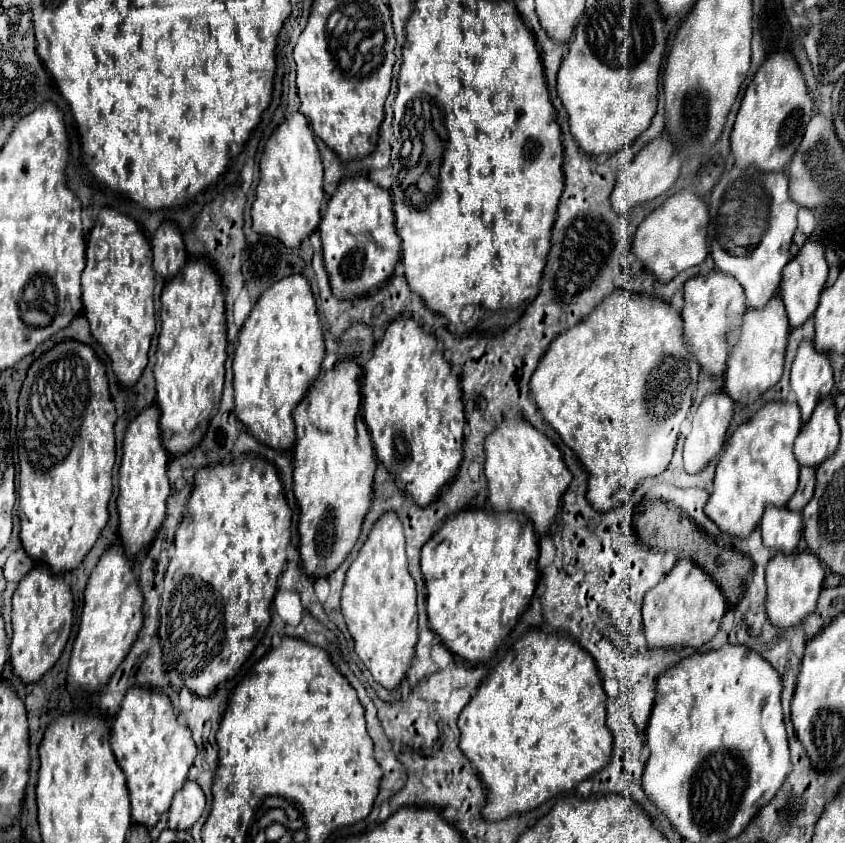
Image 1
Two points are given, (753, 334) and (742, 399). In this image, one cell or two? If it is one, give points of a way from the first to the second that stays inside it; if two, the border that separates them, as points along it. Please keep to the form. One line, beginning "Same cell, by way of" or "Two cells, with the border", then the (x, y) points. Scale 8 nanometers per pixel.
Same cell, by way of (754, 366)

